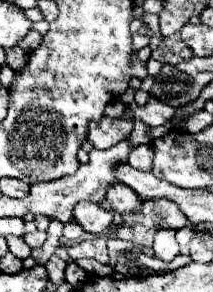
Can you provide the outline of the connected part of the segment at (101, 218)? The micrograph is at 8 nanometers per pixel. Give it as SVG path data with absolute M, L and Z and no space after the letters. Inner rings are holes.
M76 203L74 211L74 221L88 233L102 233L112 225L112 213L104 211L98 203Z

